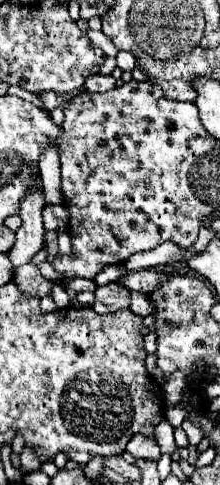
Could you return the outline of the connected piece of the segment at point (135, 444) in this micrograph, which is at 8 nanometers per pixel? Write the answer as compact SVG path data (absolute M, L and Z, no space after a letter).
M133 435L133 439L127 443L127 453L131 453L135 459L153 459L153 461L157 461L161 457L161 447L159 447L155 437Z

